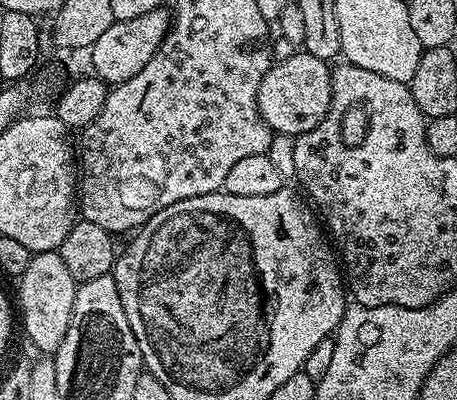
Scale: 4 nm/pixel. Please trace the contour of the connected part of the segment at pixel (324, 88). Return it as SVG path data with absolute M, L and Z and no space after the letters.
M298 50L290 58L273 63L258 86L258 110L273 133L301 136L326 118L332 97L332 68L329 61Z

